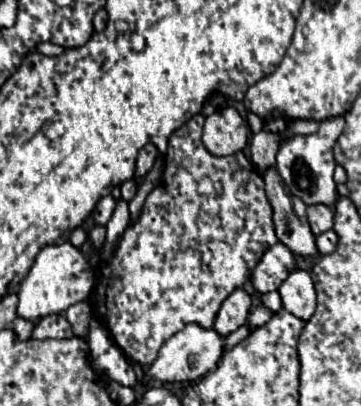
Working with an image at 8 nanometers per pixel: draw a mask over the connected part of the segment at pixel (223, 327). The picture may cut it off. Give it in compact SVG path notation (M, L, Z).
M235 289L223 303L215 317L215 331L221 335L233 333L237 327L241 327L249 317L251 299L243 289Z

